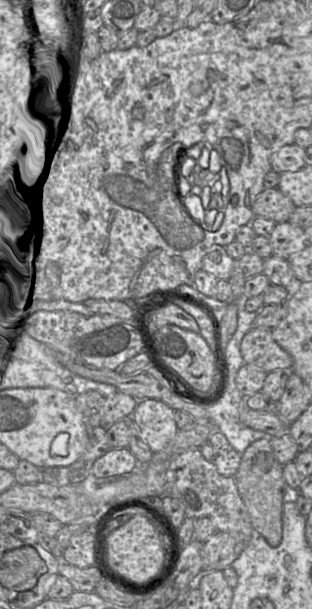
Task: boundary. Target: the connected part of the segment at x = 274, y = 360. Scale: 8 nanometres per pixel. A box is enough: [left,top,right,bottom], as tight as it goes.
[240,327,293,373]

